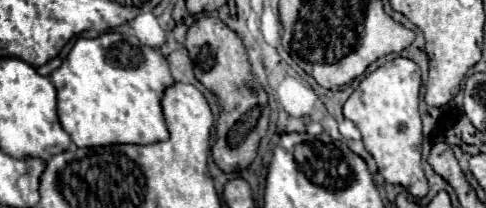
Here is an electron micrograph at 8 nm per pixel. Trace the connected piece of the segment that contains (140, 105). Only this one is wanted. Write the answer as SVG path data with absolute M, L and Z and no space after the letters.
M106 32L98 38L80 38L70 50L62 66L52 74L52 82L58 90L58 116L62 128L70 134L78 148L110 146L110 144L152 144L170 138L170 132L162 114L162 96L176 80L168 68L168 60L154 48L140 44L130 34Z

